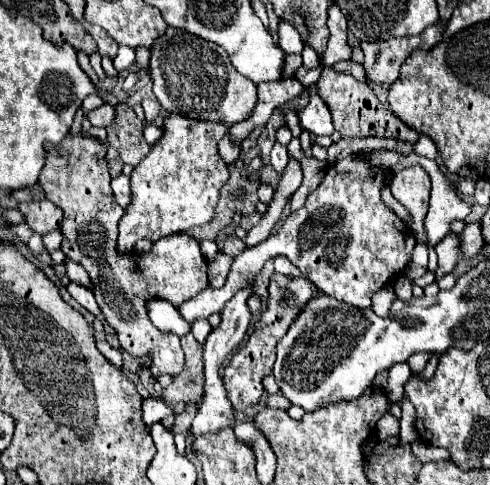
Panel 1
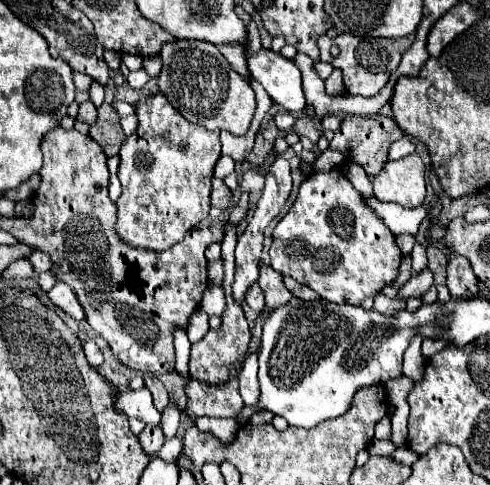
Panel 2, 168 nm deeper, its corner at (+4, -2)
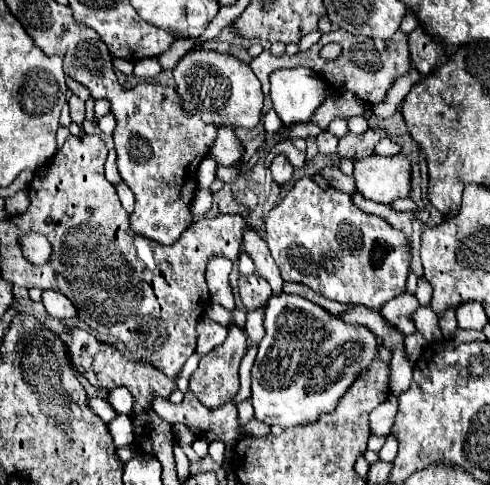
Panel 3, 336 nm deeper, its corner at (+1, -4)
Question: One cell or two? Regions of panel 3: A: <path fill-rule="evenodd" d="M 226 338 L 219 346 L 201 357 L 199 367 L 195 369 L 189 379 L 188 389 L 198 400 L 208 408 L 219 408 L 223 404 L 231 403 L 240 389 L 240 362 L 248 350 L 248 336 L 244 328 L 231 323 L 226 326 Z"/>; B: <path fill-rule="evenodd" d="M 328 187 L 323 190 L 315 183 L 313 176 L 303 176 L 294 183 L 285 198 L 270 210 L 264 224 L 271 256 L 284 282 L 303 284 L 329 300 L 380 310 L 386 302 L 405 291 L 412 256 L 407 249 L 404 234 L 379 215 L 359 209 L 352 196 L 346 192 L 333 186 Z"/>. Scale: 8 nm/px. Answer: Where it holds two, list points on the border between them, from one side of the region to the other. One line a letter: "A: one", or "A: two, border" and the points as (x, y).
A: one
B: one

